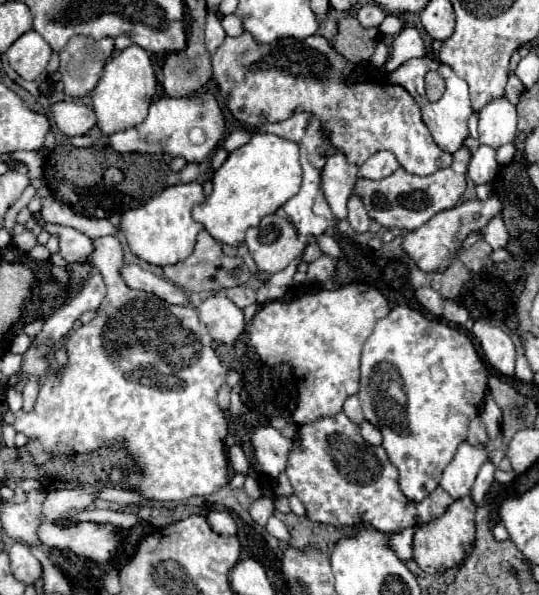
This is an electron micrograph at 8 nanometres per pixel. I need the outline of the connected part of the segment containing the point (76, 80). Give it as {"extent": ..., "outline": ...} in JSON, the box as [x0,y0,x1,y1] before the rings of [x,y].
{"extent":[59,35,113,97],"outline":[[[75,35],[59,53],[61,81],[65,93],[71,97],[85,97],[95,89],[103,65],[113,53],[113,39],[93,39],[87,35]]]}

